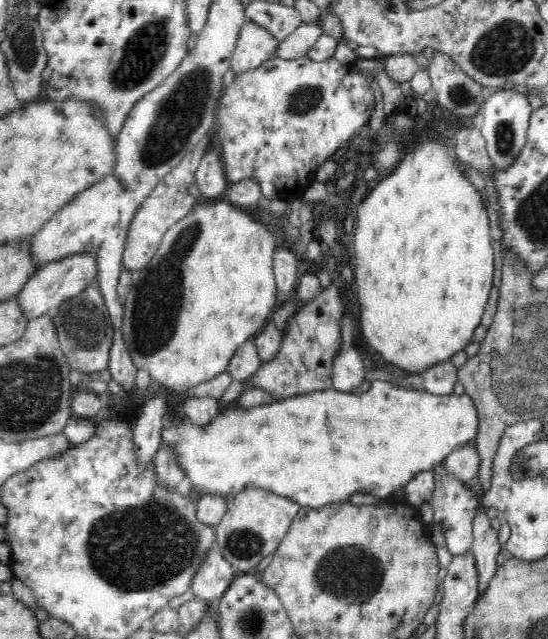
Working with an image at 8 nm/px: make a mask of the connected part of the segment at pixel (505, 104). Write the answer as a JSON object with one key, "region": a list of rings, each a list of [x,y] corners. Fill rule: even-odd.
{"region":[[[501,88],[496,89],[493,95],[487,99],[481,112],[483,124],[480,130],[486,141],[490,161],[497,168],[505,168],[514,160],[514,157],[517,157],[526,142],[532,112],[531,105],[524,94]]]}

